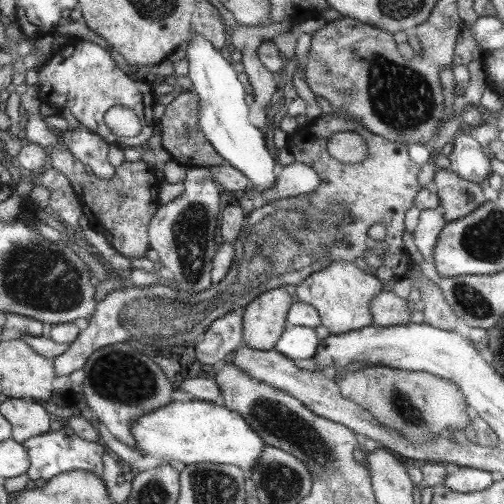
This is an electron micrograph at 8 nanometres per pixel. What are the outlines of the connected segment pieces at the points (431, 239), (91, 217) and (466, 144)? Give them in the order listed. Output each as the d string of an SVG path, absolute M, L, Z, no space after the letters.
M434 209L420 210L418 223L411 235L417 250L425 261L433 260L439 233L446 223L442 214Z
M58 141L52 146L47 157L50 165L67 178L74 194L78 198L83 216L88 220L88 227L102 234L111 246L125 258L141 258L149 249L149 222L159 204L157 190L159 182L142 160L129 162L123 160L115 167L115 174L107 180L97 178L84 172L82 162L76 159L71 151Z
M465 132L455 133L451 139L452 149L447 155L448 170L467 182L481 182L491 174L486 150Z

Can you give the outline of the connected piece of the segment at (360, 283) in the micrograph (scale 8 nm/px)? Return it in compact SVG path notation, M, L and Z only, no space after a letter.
M336 260L323 270L311 273L295 287L295 294L299 302L309 303L321 316L321 325L329 335L343 334L347 331L365 329L373 325L370 302L374 296L383 291L382 282L374 275L367 274L353 266L350 262Z

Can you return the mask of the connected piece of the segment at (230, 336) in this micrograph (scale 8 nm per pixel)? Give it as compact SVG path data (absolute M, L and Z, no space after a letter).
M244 307L233 309L230 313L225 314L221 318L217 318L217 320L207 326L207 330L203 332L203 340L194 344L195 358L197 358L199 363L211 365L219 362L219 360L224 360L233 348L237 348L237 344L239 344L239 340L242 337L243 311Z

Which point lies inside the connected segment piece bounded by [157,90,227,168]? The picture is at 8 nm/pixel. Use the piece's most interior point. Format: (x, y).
(181, 137)

